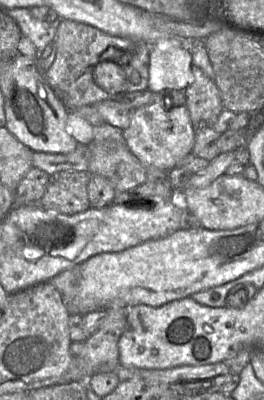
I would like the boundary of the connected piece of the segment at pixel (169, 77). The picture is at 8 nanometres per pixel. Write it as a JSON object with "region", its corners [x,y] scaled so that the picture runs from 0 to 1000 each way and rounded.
{"region":[[[602,100],[568,113],[561,225],[701,228],[727,208],[727,140],[659,103]]]}

